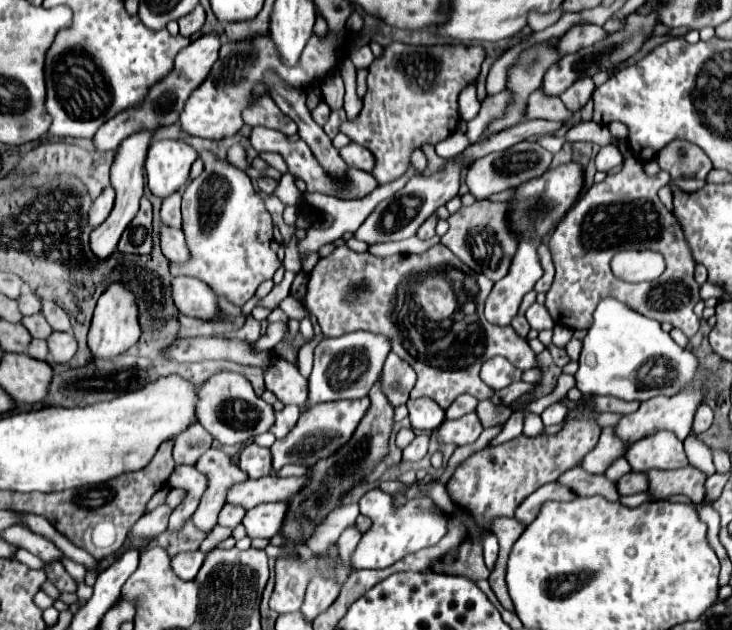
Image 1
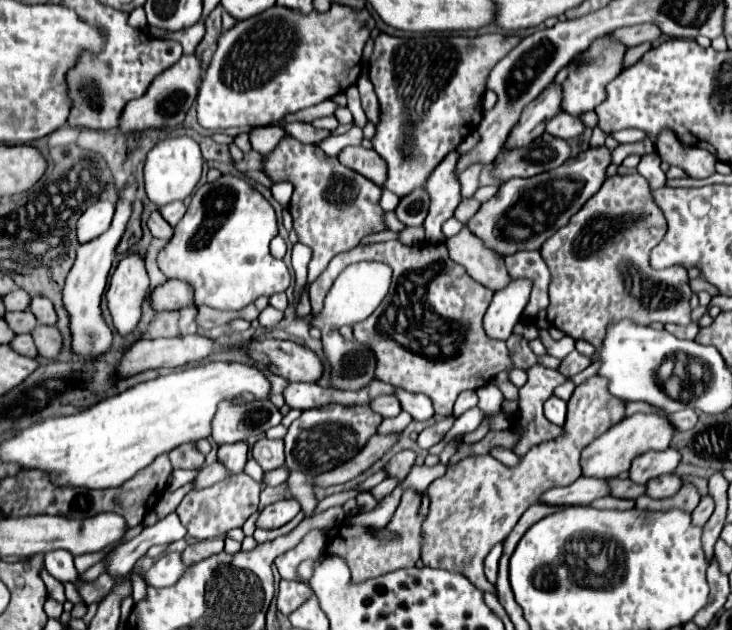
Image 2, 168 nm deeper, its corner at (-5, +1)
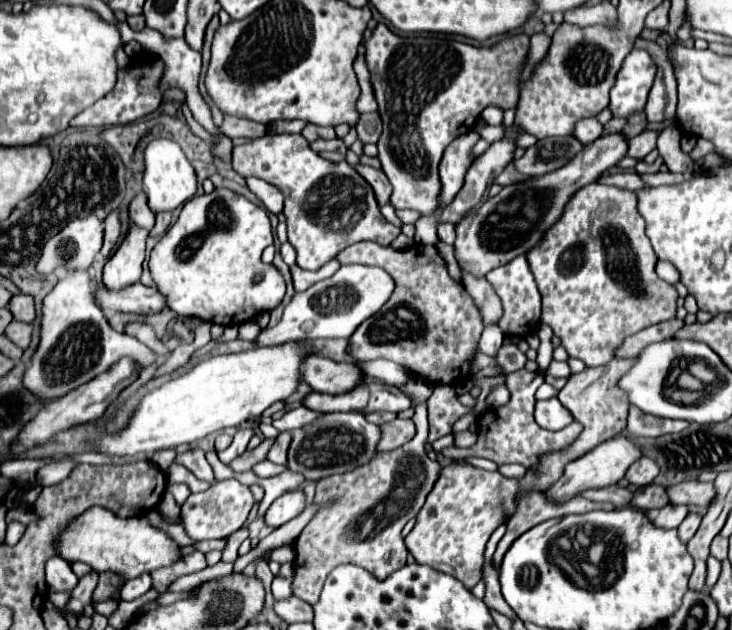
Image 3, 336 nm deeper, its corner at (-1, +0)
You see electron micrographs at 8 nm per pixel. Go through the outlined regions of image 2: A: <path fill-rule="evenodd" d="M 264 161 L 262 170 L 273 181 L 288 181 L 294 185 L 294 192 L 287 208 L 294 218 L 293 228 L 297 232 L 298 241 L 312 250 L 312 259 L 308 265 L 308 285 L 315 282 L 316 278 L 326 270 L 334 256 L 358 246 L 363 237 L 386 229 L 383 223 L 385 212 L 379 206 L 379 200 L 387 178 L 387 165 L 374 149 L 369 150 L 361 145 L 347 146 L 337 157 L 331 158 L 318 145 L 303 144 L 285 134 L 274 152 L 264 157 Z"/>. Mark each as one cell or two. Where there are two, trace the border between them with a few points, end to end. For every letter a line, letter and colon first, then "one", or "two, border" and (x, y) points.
A: two, border (336, 158), (347, 167), (361, 173), (382, 187)

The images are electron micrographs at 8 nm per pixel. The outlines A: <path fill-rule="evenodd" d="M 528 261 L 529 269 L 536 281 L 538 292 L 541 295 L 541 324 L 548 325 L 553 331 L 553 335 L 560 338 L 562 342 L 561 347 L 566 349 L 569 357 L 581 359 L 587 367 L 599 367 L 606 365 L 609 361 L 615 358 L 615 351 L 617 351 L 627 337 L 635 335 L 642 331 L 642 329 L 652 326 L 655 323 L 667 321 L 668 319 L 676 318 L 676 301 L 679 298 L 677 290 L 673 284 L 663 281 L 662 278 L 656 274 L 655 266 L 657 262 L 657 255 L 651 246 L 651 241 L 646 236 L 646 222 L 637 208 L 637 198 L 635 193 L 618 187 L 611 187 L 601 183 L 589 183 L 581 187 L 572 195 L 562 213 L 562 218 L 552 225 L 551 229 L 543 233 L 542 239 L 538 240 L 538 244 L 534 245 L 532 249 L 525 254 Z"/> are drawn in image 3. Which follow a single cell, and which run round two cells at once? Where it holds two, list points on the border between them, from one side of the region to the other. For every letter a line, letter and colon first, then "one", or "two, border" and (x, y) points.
A: one

